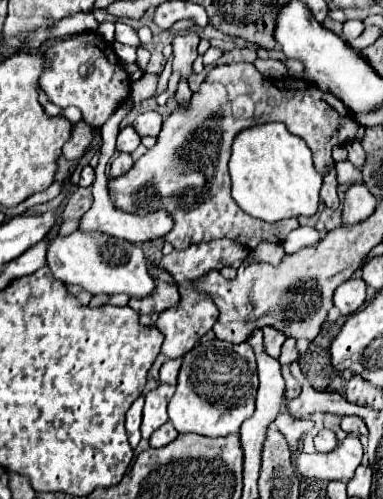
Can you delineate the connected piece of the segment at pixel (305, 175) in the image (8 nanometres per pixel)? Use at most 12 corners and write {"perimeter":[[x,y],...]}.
{"perimeter":[[283,123],[233,141],[233,199],[271,223],[317,211],[323,177]]}

